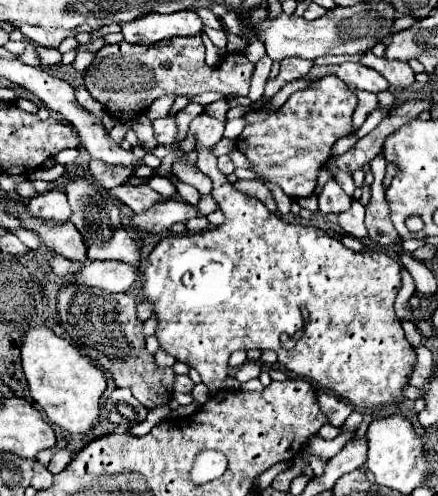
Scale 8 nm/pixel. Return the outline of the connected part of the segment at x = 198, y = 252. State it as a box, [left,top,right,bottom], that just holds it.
[141,113,417,411]

